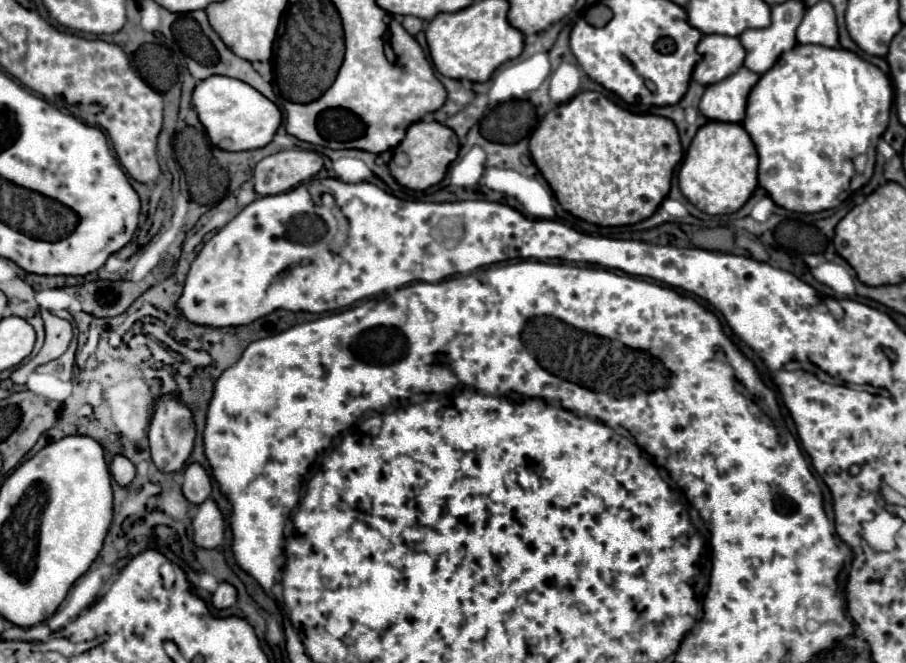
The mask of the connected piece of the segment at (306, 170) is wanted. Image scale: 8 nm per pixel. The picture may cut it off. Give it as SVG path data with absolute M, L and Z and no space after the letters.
M291 149L261 159L255 167L253 185L259 195L285 193L303 181L309 181L323 167L323 159L315 151Z

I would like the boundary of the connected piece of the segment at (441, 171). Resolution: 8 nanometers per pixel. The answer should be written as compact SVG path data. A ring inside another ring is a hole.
M417 121L407 129L405 139L393 151L393 155L397 159L393 157L389 161L391 175L403 187L423 191L423 189L427 189L431 185L437 185L445 177L447 165L451 165L455 161L457 153L459 153L459 139L457 139L453 129L449 129L447 125L437 123L437 121Z

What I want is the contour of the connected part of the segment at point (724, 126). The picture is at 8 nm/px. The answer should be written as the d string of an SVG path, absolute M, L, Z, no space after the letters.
M707 121L693 137L679 169L681 193L709 215L735 213L757 187L757 151L741 123Z

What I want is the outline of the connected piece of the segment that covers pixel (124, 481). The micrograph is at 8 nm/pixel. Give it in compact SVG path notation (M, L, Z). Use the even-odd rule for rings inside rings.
M115 455L111 463L111 475L119 485L129 485L135 477L135 465L125 455Z

